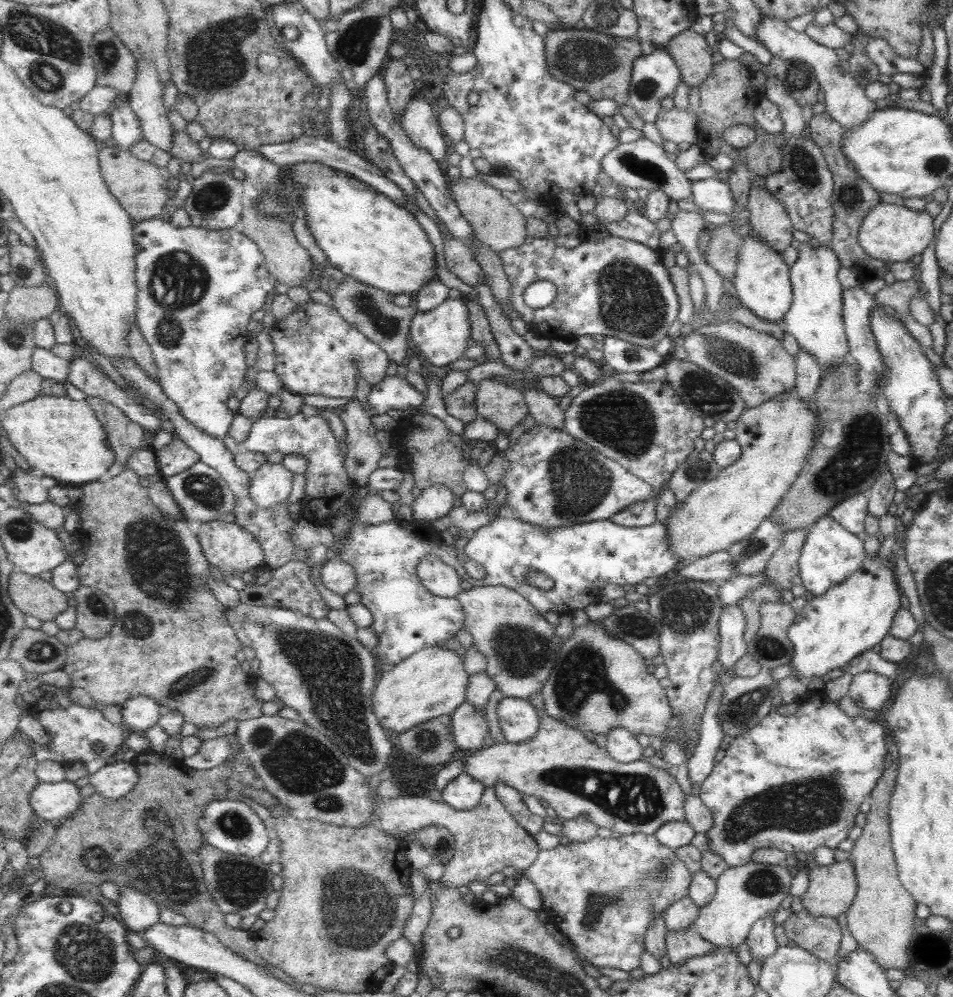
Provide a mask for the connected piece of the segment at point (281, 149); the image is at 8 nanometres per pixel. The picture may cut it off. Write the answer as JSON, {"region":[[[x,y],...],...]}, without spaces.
{"region":[[[301,136],[299,140],[291,140],[281,144],[264,144],[260,146],[258,150],[267,160],[274,162],[277,166],[288,166],[305,161],[319,161],[327,166],[333,167],[337,171],[345,171],[351,176],[355,176],[357,179],[361,179],[363,182],[370,184],[370,186],[376,192],[382,192],[385,196],[389,196],[391,200],[403,207],[403,204],[407,202],[405,193],[401,188],[397,187],[395,182],[392,182],[381,172],[381,170],[373,165],[373,163],[367,162],[367,159],[361,158],[359,154],[356,154],[351,149],[339,148],[337,143],[333,140],[325,140],[325,138],[315,138],[315,136]]]}

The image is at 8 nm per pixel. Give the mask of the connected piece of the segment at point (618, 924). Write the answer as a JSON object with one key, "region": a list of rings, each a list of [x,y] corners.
{"region":[[[643,833],[612,835],[608,838],[595,836],[587,842],[569,841],[567,845],[559,845],[551,850],[541,850],[533,866],[527,871],[520,872],[520,876],[529,878],[539,888],[544,902],[544,910],[553,921],[552,924],[569,942],[574,944],[574,948],[582,958],[585,958],[585,961],[597,968],[618,968],[627,972],[641,968],[641,956],[646,951],[647,931],[649,931],[651,923],[655,921],[655,917],[666,913],[667,909],[671,908],[675,902],[685,899],[685,896],[690,896],[691,882],[694,880],[691,870],[687,870],[687,866],[677,856],[674,848],[664,845],[655,835]]]}

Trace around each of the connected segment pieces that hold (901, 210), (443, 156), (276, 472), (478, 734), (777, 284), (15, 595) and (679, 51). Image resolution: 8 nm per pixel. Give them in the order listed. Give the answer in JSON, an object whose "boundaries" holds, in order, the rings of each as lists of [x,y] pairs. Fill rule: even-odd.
{"boundaries":[[[[879,203],[863,217],[858,228],[857,240],[867,256],[880,260],[901,262],[911,259],[922,250],[933,238],[933,218],[925,211],[915,211],[903,206]]],[[[410,100],[402,116],[402,127],[409,138],[430,154],[445,168],[451,147],[441,134],[440,122],[435,118],[433,106],[427,100]]],[[[266,463],[251,475],[250,497],[263,508],[288,502],[294,487],[295,474],[280,464]]],[[[468,700],[452,714],[452,727],[460,754],[475,752],[489,736],[487,718]]],[[[752,230],[742,237],[734,268],[733,288],[737,302],[750,310],[761,320],[778,323],[790,307],[792,290],[788,277],[788,267],[781,259],[781,253],[769,248],[762,238]]],[[[21,570],[11,573],[10,597],[24,613],[41,621],[55,620],[61,612],[65,612],[69,606],[68,596],[51,581],[42,580],[39,576]]],[[[696,27],[680,32],[671,39],[665,50],[674,58],[682,73],[682,80],[690,87],[699,88],[713,70],[712,51]]]]}

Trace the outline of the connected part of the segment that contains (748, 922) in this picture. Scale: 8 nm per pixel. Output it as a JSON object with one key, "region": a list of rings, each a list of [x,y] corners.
{"region":[[[750,861],[741,866],[727,867],[714,882],[717,890],[707,905],[699,909],[695,928],[699,938],[717,947],[737,947],[744,942],[750,929],[759,920],[771,917],[787,896],[792,872],[784,864],[761,864]]]}

